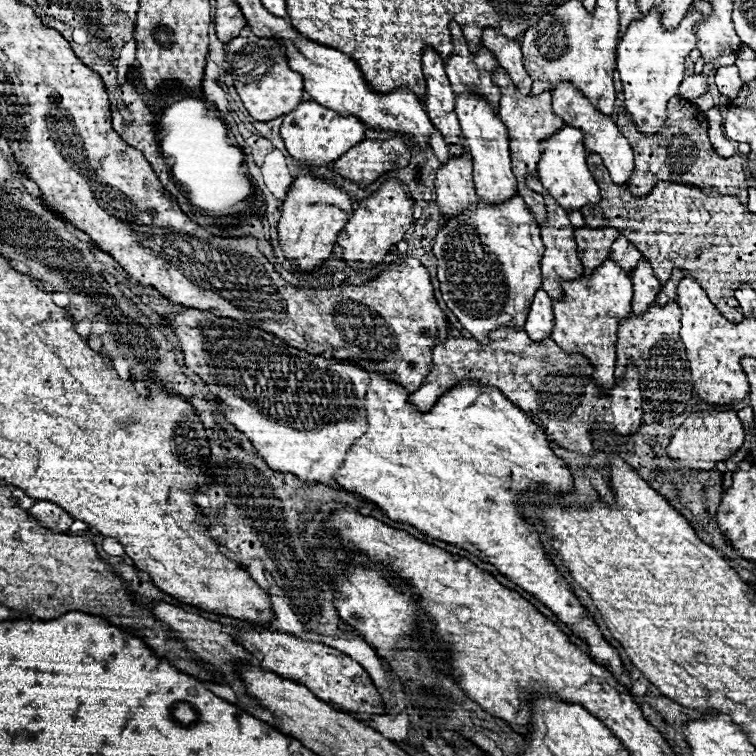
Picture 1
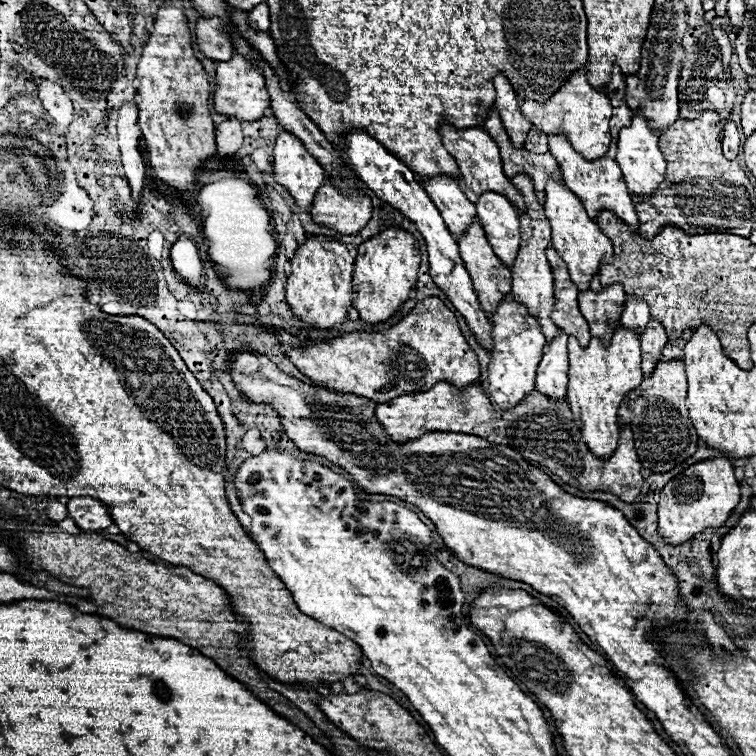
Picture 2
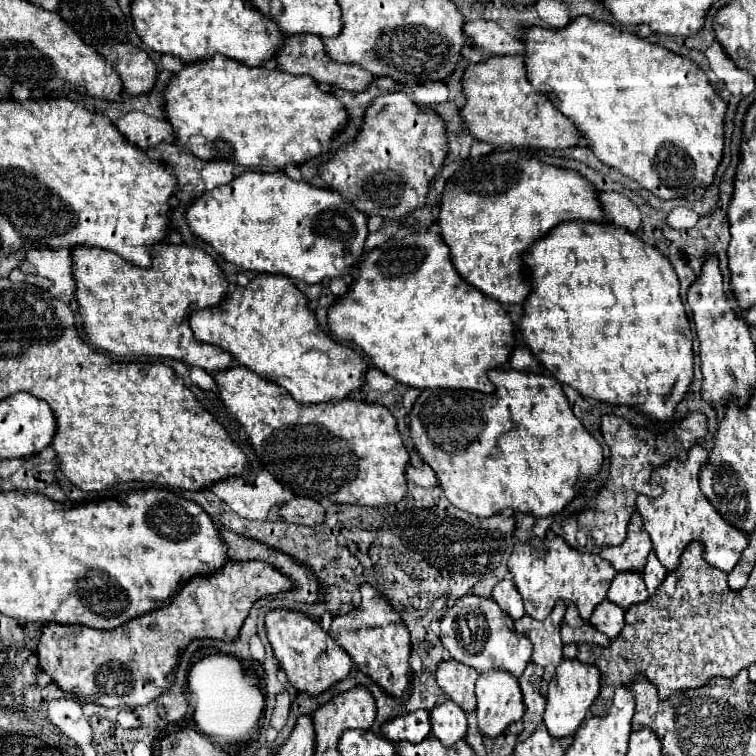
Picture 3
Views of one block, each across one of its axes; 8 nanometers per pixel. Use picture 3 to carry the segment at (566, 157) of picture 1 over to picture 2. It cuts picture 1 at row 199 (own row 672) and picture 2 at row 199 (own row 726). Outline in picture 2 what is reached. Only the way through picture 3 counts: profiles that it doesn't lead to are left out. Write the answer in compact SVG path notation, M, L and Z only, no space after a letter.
M554 180L548 182L544 210L546 210L546 216L548 216L550 224L552 224L552 248L566 262L568 272L570 272L570 280L578 286L578 290L580 292L588 290L592 276L598 274L600 266L608 264L610 258L614 256L610 238L606 238L600 232L598 224L588 218L582 202L564 184L556 184Z

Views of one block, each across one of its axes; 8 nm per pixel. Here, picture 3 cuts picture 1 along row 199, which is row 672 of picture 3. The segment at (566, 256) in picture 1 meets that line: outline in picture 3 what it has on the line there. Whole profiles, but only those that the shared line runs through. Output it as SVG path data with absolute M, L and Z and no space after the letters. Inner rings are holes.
M558 602L554 606L554 610L550 612L548 620L538 622L530 616L524 616L520 620L514 622L516 630L524 636L530 638L534 650L532 650L532 662L540 664L544 668L544 676L542 676L542 692L546 688L546 684L550 682L556 666L562 660L562 640L560 640L560 622L564 616L566 604ZM546 626L552 626L550 630L546 630Z

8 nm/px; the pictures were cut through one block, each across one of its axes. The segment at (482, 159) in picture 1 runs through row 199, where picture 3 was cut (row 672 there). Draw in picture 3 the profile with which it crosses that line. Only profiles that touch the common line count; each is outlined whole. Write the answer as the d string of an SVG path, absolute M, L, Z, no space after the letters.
M488 670L480 674L476 698L478 728L486 736L498 736L508 724L520 720L524 714L518 678L506 674L506 670Z

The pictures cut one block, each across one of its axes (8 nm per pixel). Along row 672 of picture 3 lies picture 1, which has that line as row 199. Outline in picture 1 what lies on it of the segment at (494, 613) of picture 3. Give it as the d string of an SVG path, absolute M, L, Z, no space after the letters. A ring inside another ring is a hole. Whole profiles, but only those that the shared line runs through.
M520 196L498 206L480 200L476 210L446 220L436 236L434 254L438 258L442 298L478 342L490 342L488 334L498 326L524 328L534 342L550 338L554 330L552 300L544 290L538 290L542 286L540 260L544 244L540 240L540 226ZM534 290L538 292L534 294Z

